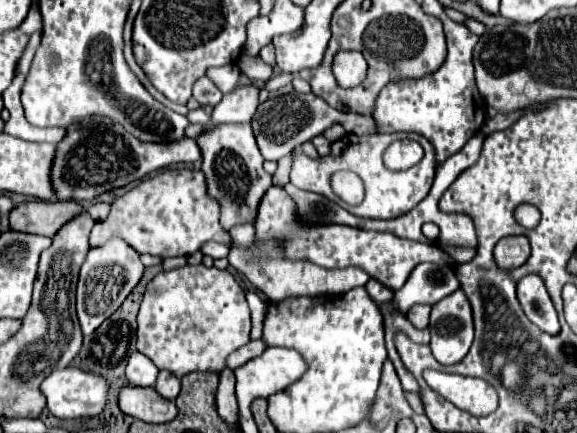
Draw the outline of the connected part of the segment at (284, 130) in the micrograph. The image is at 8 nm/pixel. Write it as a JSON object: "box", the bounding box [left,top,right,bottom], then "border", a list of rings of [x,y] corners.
{"box":[252,93,378,161],"border":[[[288,93],[282,97],[268,99],[266,103],[258,105],[258,111],[252,119],[252,129],[254,129],[256,141],[258,141],[258,147],[264,155],[264,159],[278,161],[278,159],[286,157],[288,153],[292,153],[302,143],[314,139],[316,135],[324,133],[328,127],[332,127],[336,123],[340,123],[348,133],[356,133],[356,135],[378,133],[378,125],[374,121],[374,117],[362,117],[358,113],[340,113],[338,109],[330,107],[322,97],[318,97],[314,93],[308,93],[308,95]]]}

